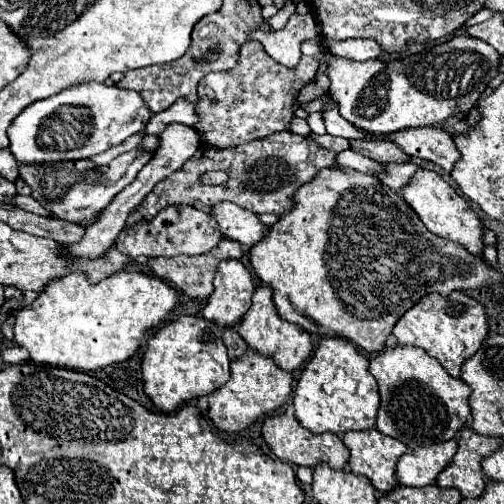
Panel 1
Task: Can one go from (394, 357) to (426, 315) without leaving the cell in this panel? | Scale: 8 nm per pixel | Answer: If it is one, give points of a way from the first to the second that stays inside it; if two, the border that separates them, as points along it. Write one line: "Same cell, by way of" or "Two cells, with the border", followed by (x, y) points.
Two cells, with the border (397, 345), (415, 346), (424, 349), (432, 358), (436, 358), (442, 364), (450, 376), (460, 377)

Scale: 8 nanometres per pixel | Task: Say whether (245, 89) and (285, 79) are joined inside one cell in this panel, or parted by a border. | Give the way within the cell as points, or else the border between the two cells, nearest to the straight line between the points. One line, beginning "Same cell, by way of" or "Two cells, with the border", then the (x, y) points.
Same cell, by way of (266, 84)

